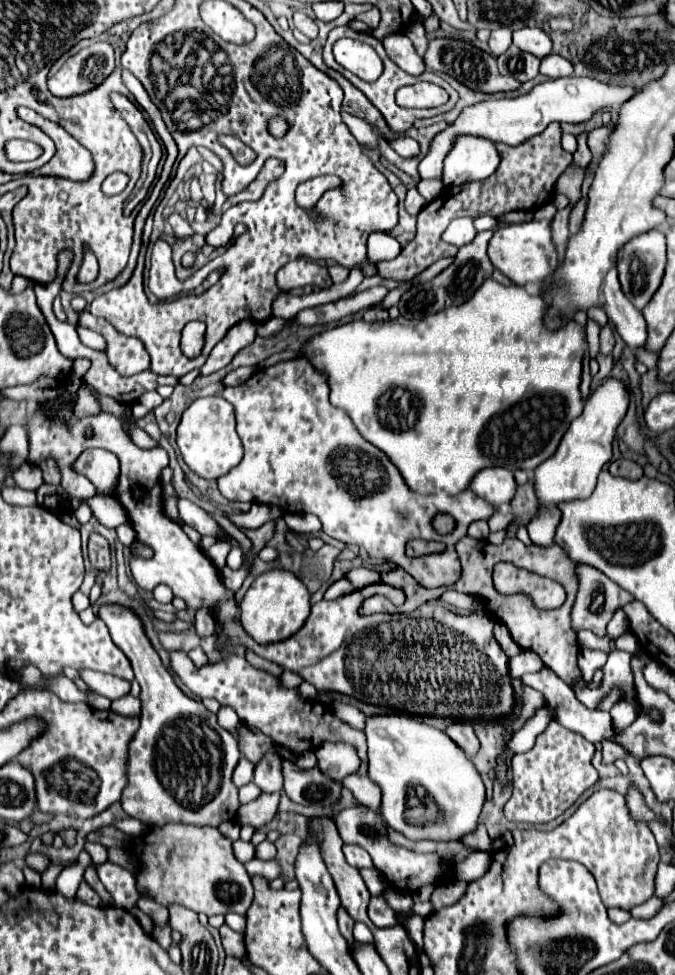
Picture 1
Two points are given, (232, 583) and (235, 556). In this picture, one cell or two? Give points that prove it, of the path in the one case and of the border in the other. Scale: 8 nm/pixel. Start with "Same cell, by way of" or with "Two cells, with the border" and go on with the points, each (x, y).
Two cells, with the border (225, 566), (228, 566), (228, 568), (231, 568), (235, 571), (239, 570), (240, 568), (243, 568), (245, 559), (247, 557)

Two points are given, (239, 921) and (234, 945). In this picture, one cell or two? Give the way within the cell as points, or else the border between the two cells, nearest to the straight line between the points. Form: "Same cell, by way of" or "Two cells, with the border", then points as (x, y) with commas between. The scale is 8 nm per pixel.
Two cells, with the border (225, 923), (230, 928), (232, 928), (232, 930), (238, 932), (238, 934), (244, 935)

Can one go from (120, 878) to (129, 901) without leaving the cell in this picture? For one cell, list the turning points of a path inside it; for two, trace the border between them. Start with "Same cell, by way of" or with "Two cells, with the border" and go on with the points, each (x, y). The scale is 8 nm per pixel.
Same cell, by way of (129, 884)

